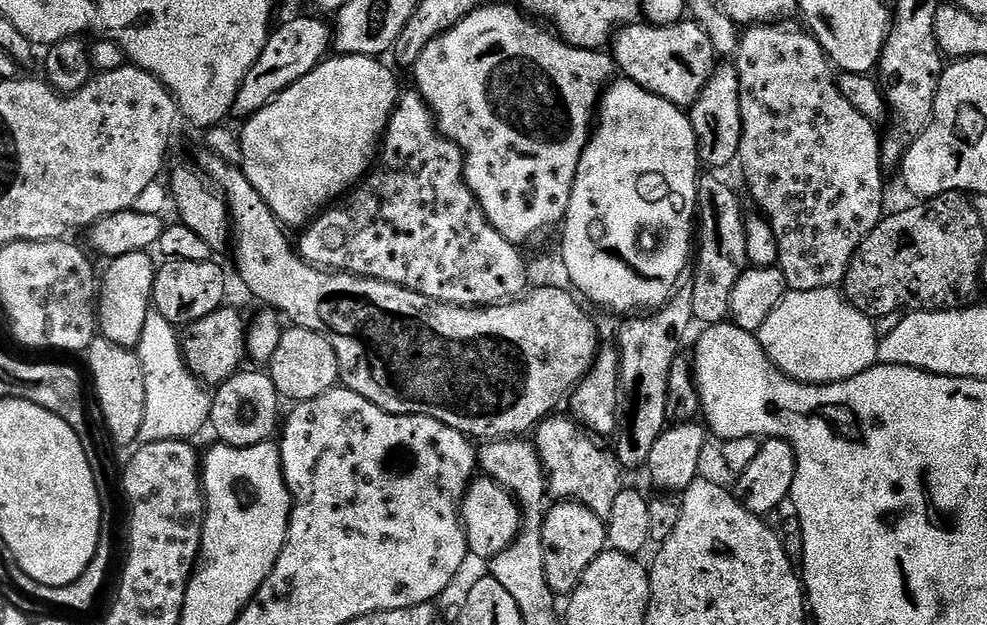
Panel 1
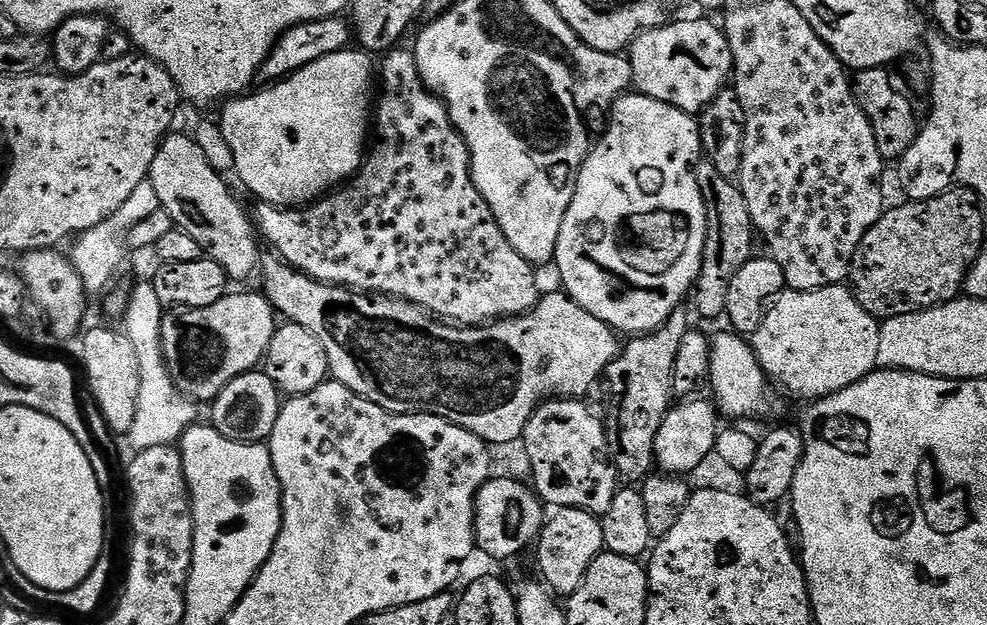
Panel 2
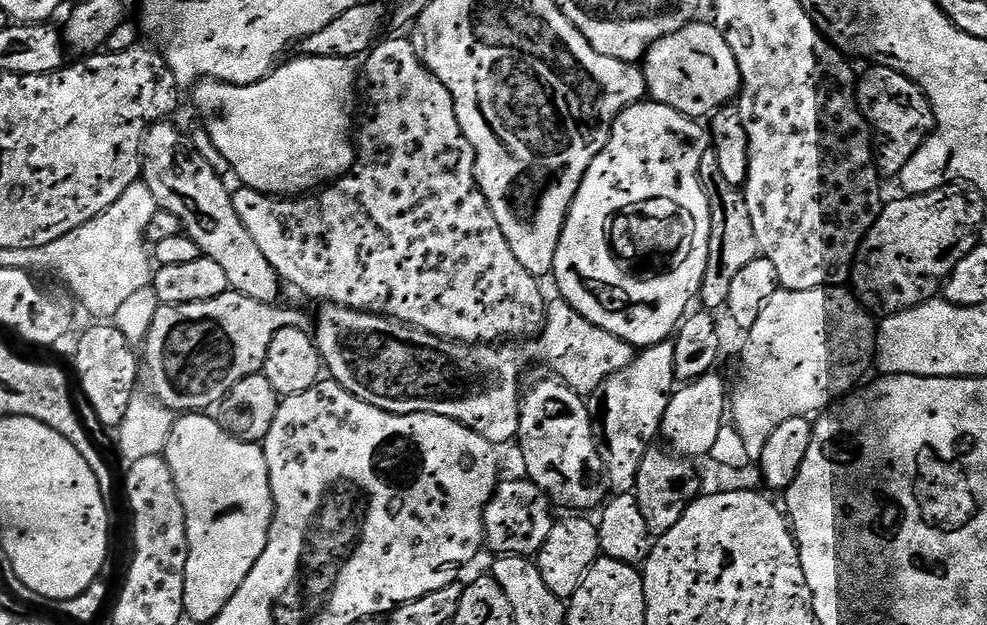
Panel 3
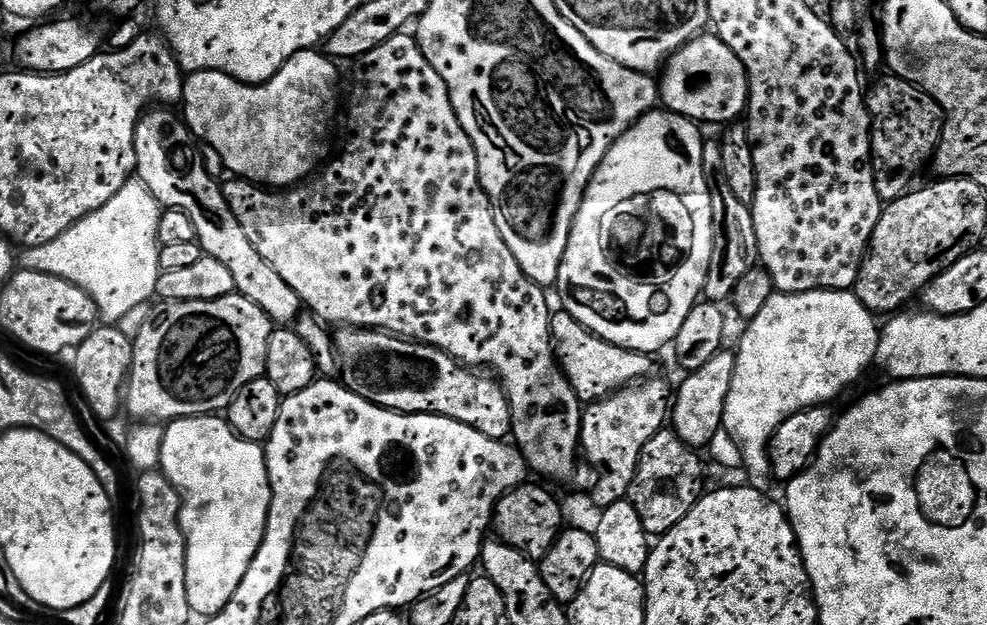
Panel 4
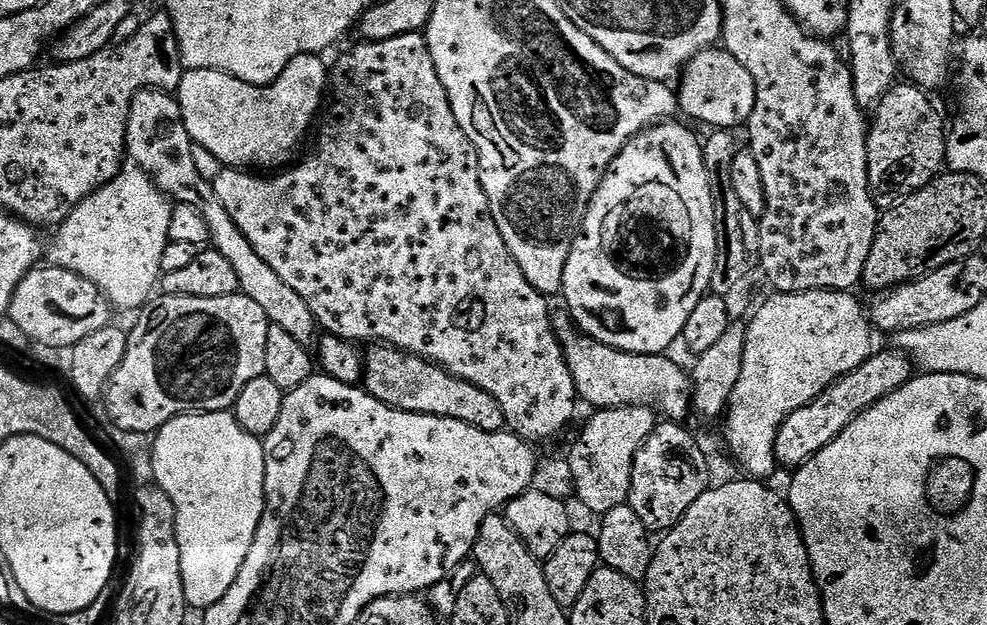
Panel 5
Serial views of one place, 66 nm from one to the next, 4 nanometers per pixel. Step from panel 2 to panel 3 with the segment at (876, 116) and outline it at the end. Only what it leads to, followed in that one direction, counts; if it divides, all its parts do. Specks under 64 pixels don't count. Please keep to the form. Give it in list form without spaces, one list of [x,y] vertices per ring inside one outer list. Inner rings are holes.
[[[868,66],[864,73],[859,73],[856,81],[856,105],[874,137],[874,144],[878,149],[875,161],[881,177],[899,177],[902,166],[906,166],[906,162],[914,158],[928,135],[936,129],[932,103],[914,81],[904,76],[901,69]]]

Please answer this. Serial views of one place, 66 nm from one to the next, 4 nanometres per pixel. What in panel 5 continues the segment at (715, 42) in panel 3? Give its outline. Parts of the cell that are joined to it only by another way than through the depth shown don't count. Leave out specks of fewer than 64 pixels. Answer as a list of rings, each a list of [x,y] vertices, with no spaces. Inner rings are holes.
[[[713,46],[700,52],[695,58],[686,65],[683,72],[678,77],[678,108],[681,113],[685,112],[689,116],[689,121],[697,120],[700,124],[712,124],[716,130],[736,130],[736,127],[747,125],[750,114],[754,110],[754,78],[750,78],[750,70],[738,62],[723,47]]]

